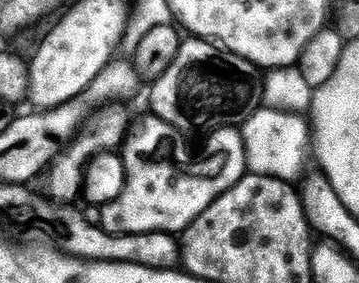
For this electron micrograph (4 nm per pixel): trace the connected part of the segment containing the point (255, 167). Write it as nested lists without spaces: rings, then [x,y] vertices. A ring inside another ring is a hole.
[[[259,108],[244,123],[241,131],[249,173],[278,178],[291,184],[297,183],[303,177],[302,168],[306,164],[306,154],[308,158],[308,151],[312,146],[312,127],[302,114]]]

